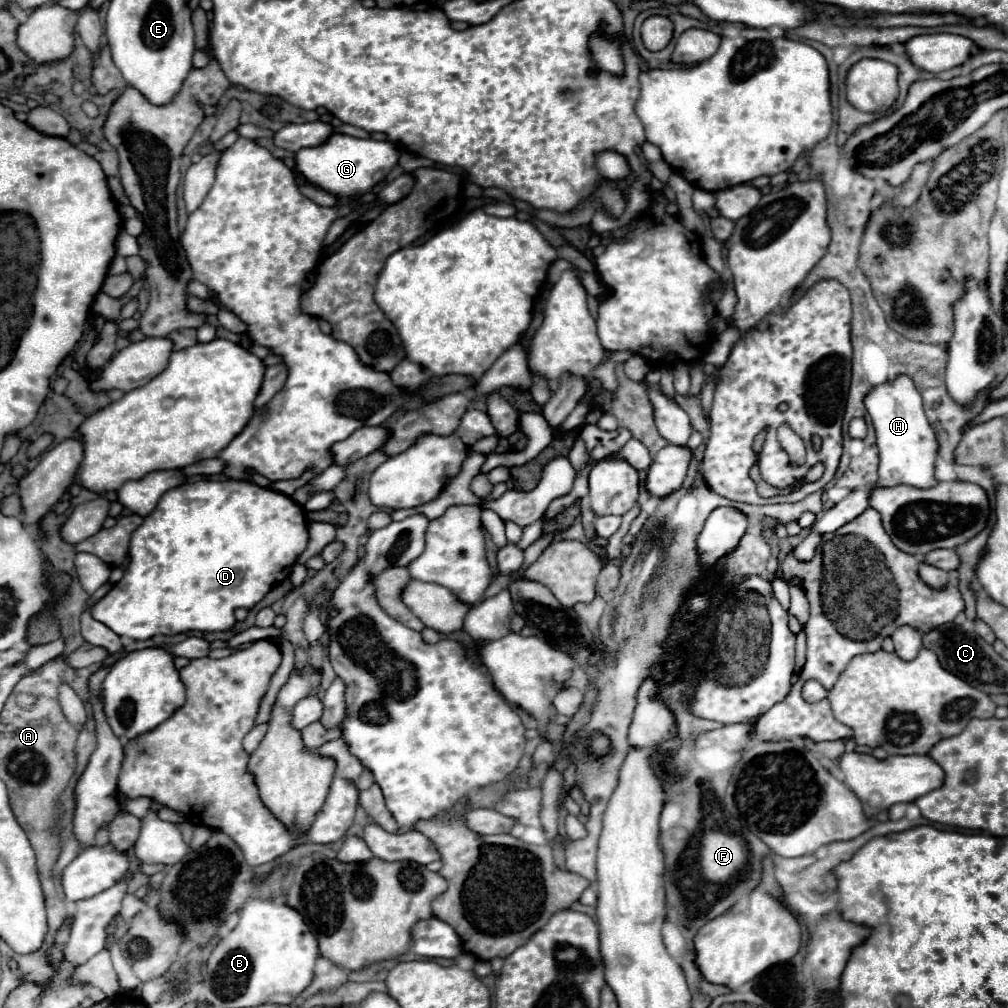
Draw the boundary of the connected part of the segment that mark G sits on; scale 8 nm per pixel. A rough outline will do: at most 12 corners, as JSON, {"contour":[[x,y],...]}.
{"contour":[[335,133],[295,155],[297,171],[355,197],[399,161],[391,141]]}

